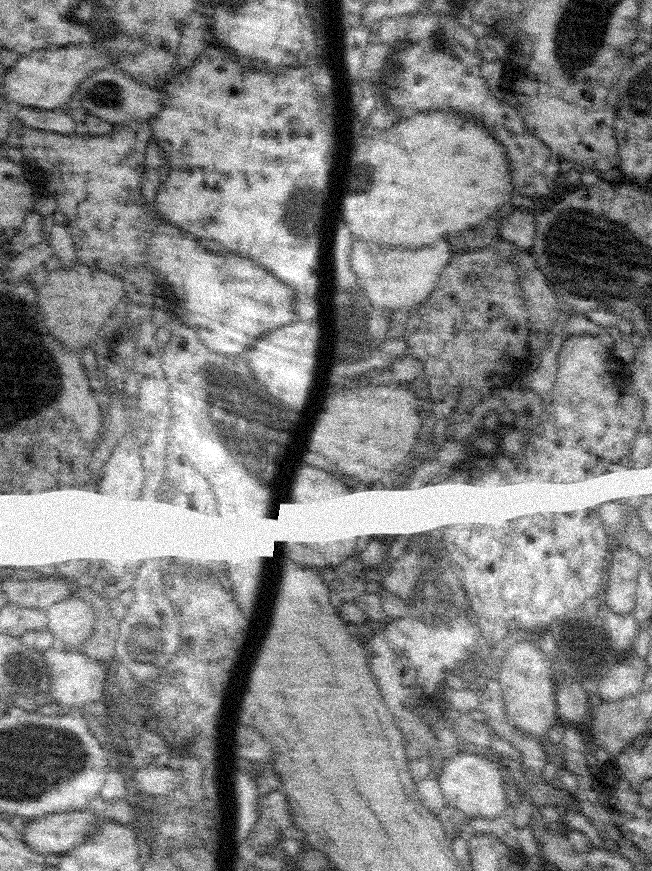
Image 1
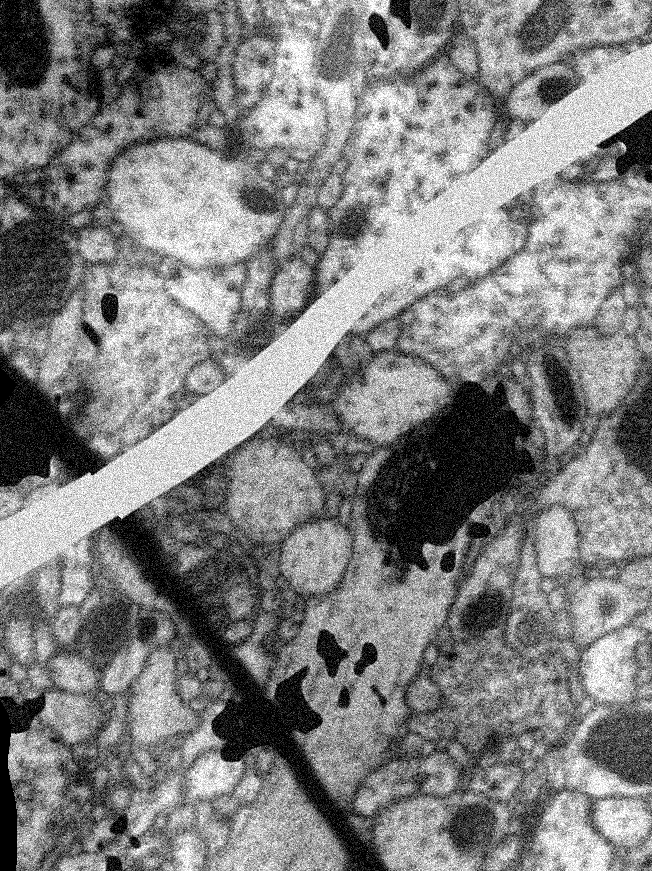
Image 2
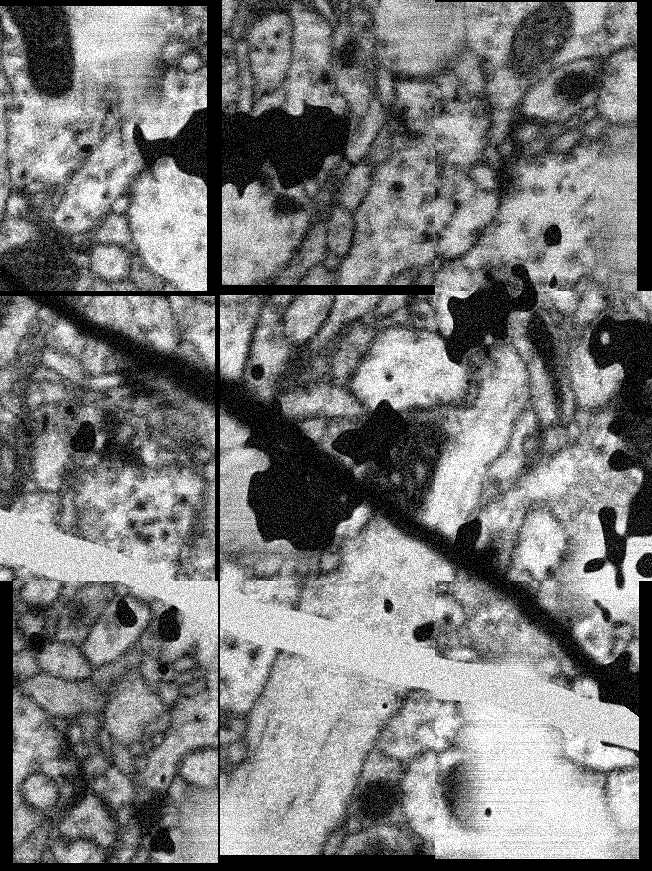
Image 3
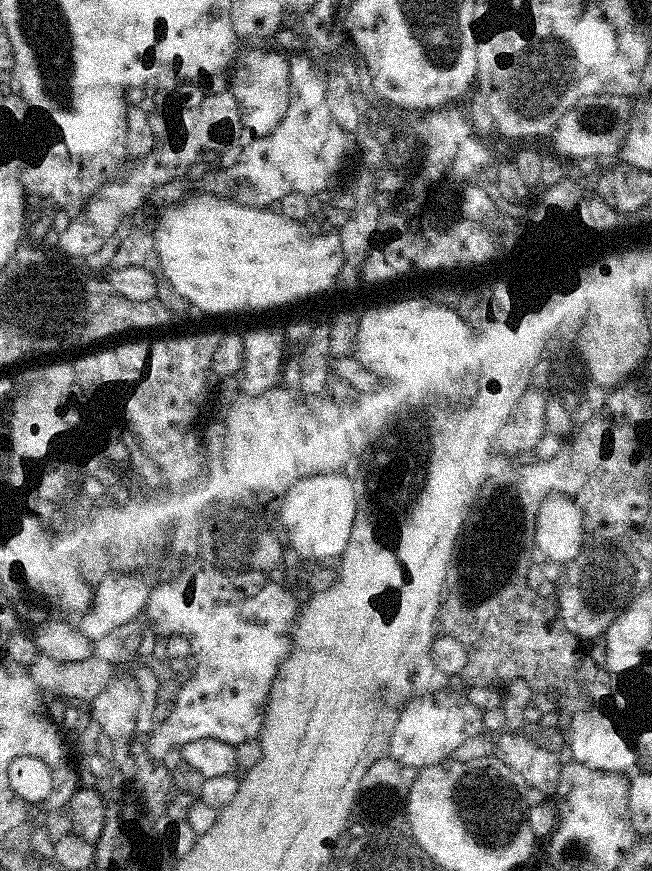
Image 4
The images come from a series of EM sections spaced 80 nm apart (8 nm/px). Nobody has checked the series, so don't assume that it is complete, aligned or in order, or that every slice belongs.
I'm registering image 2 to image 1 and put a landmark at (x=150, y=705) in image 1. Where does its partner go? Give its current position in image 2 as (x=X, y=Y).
(x=527, y=696)

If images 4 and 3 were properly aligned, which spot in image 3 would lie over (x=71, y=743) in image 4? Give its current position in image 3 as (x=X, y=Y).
(x=80, y=760)

